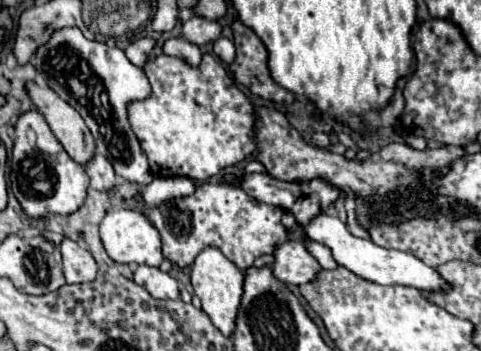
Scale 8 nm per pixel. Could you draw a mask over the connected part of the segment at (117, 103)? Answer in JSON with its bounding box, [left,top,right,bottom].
[33,27,153,187]

